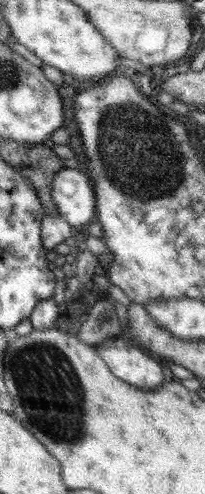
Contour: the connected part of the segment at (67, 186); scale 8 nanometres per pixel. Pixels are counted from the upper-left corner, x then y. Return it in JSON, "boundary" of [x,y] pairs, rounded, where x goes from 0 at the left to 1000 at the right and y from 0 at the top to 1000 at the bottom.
{"boundary":[[[298,342],[254,374],[254,407],[278,429],[356,460],[395,464],[468,445],[468,401],[420,346]]]}

